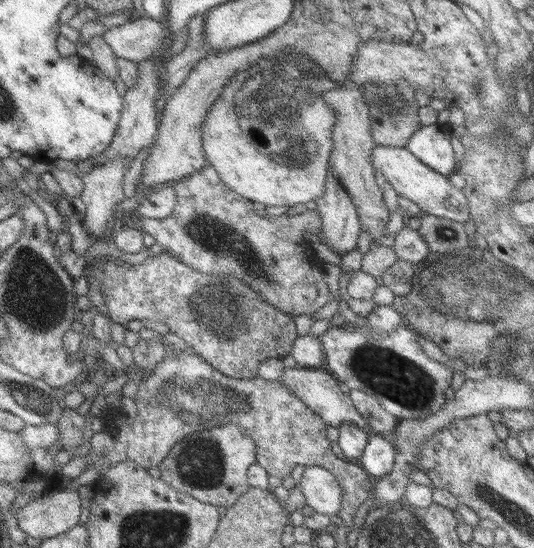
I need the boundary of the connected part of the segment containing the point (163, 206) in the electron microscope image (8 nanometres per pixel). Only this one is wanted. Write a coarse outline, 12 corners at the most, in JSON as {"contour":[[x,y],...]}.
{"contour":[[171,184],[150,189],[135,213],[167,218],[177,206]]}

